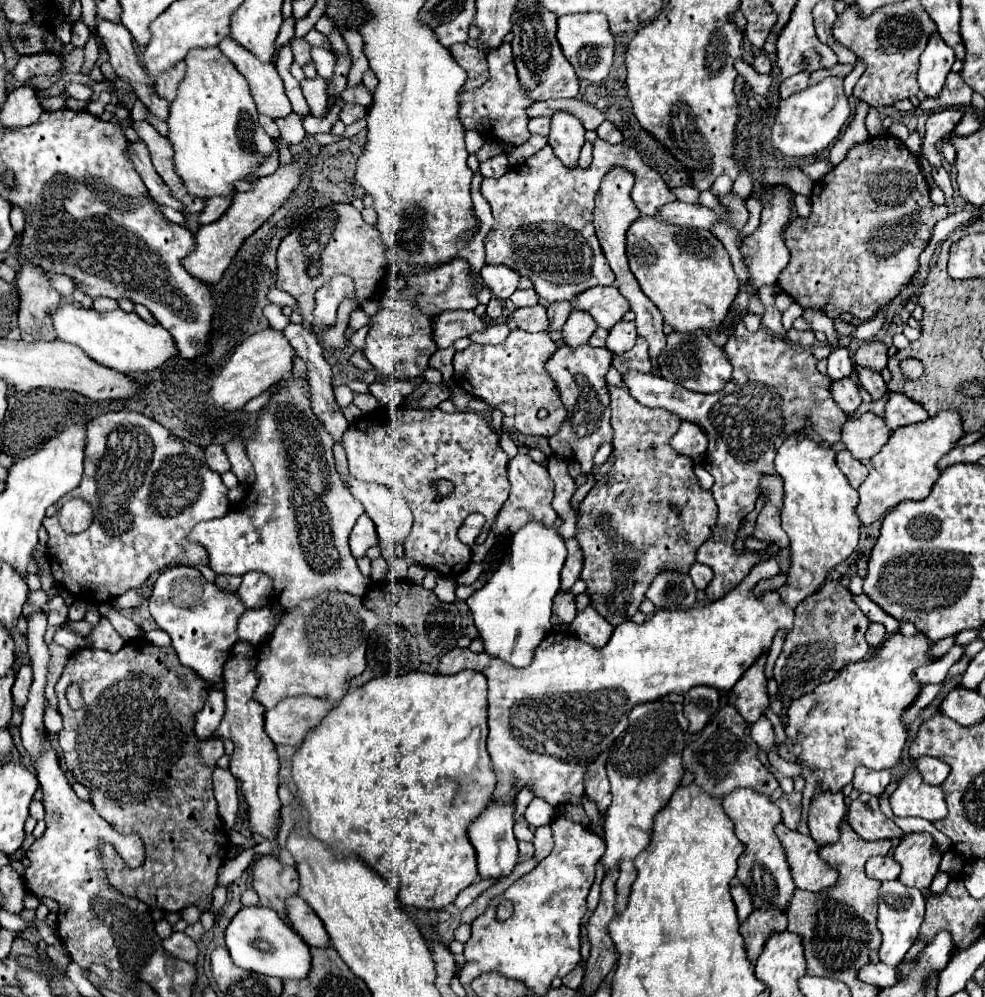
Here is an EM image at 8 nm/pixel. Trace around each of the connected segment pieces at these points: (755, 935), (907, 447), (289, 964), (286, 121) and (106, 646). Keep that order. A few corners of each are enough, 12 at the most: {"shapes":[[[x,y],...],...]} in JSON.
{"shapes":[[[754,910],[742,924],[746,954],[756,962],[770,932],[786,930],[780,910]],[[958,412],[892,432],[866,462],[856,514],[922,500],[964,434]],[[272,908],[226,928],[236,966],[282,980],[310,970],[306,942]],[[294,112],[276,118],[280,138],[286,144],[304,140],[302,118]],[[106,618],[94,626],[88,646],[118,652],[126,640]]]}

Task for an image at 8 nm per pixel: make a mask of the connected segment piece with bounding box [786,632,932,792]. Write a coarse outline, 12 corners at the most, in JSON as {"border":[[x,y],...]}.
{"border":[[920,632],[790,702],[796,762],[822,792],[884,770],[932,662]]}

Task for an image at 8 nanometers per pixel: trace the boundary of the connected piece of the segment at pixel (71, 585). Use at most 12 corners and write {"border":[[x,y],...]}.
{"border":[[138,412],[86,424],[94,510],[44,518],[54,580],[88,604],[168,564],[230,510],[204,452]]}

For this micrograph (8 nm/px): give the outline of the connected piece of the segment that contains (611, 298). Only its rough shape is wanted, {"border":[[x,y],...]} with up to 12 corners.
{"border":[[616,286],[580,292],[574,310],[610,330],[630,310]]}

